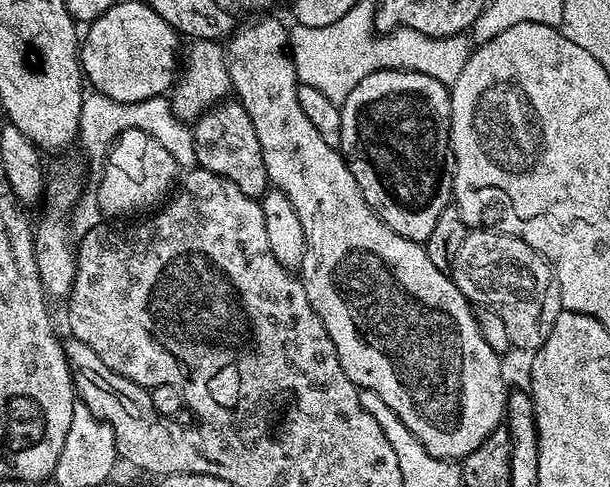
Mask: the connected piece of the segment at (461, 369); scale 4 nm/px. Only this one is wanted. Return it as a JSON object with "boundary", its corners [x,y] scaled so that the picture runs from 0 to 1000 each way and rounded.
{"boundary":[[[433,39],[428,47],[407,47],[402,55],[389,53],[384,70],[372,82],[370,113],[374,119],[374,154],[380,160],[379,181],[384,185],[385,201],[403,224],[403,232],[410,240],[410,248],[416,257],[416,265],[423,273],[423,298],[430,298],[430,331],[436,331],[436,355],[439,357],[439,374],[454,392],[467,392],[475,405],[475,421],[482,421],[482,437],[489,437],[489,448],[495,454],[495,470],[502,470],[502,503],[505,517],[495,536],[490,563],[495,567],[495,579],[502,593],[502,610],[511,620],[511,630],[521,643],[521,651],[531,663],[534,684],[541,684],[541,700],[548,700],[548,717],[554,717],[554,733],[561,758],[567,766],[567,774],[574,774],[574,782],[582,795],[590,797],[592,803],[611,803],[620,807],[620,815],[626,815],[626,823],[633,823],[633,832],[639,832],[639,840],[646,840],[646,848],[652,848],[652,856],[659,864],[659,873],[666,873],[666,881],[672,881],[672,889],[679,889],[679,897],[685,897],[685,906],[692,906],[692,914],[702,924],[707,934],[720,943],[739,943],[743,947],[759,947],[770,930],[777,930],[777,922],[784,922],[784,914],[790,914],[790,906],[797,906],[797,897],[803,897],[803,889],[810,889],[810,881],[821,875],[830,860],[830,830],[833,823],[833,803],[826,795],[826,770],[820,764],[821,731],[810,717],[803,717],[803,708],[797,708],[797,700],[790,692],[790,684],[784,684],[784,667],[780,665],[780,649],[777,645],[775,624],[767,620],[764,608],[756,602],[748,589],[748,579],[741,575],[736,559],[716,552],[711,542],[705,538],[705,528],[698,520],[693,503],[672,495],[666,487],[659,487],[652,478],[646,478],[646,470],[639,470],[639,462],[628,458],[621,446],[616,444],[607,419],[600,413],[600,405],[593,405],[593,388],[587,388],[587,372],[580,372],[580,355],[574,355],[570,333],[564,329],[564,320],[557,316],[552,304],[534,298],[534,290],[528,290],[528,281],[521,275],[521,265],[515,265],[515,255],[505,246],[502,232],[495,232],[495,216],[489,216],[489,164],[485,158],[485,138],[479,129],[479,115],[475,111],[475,64],[469,53],[464,55],[452,39]]]}

